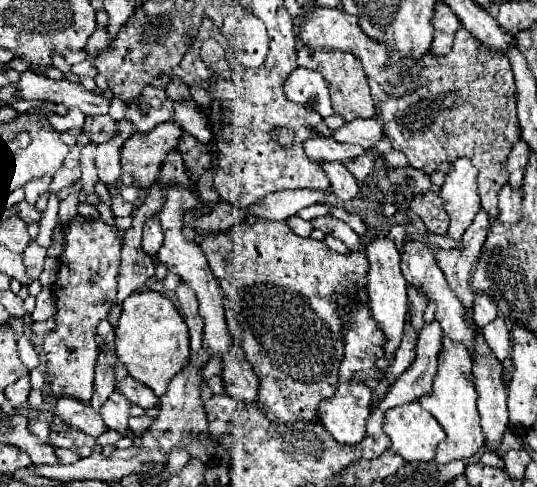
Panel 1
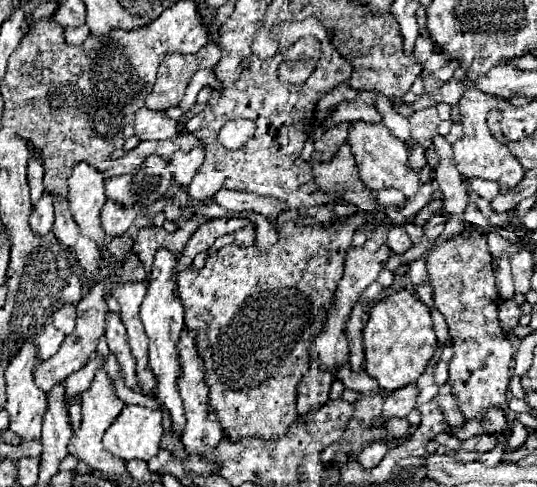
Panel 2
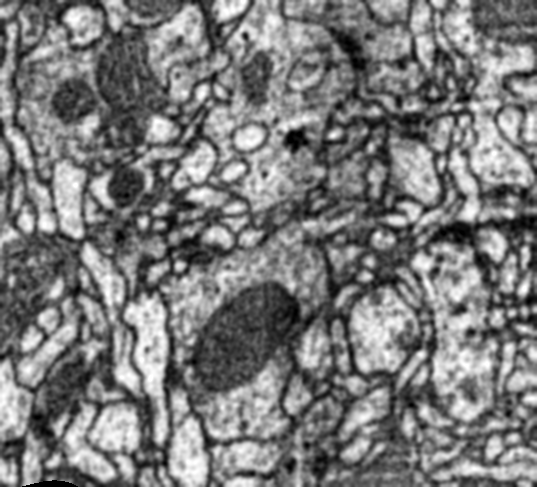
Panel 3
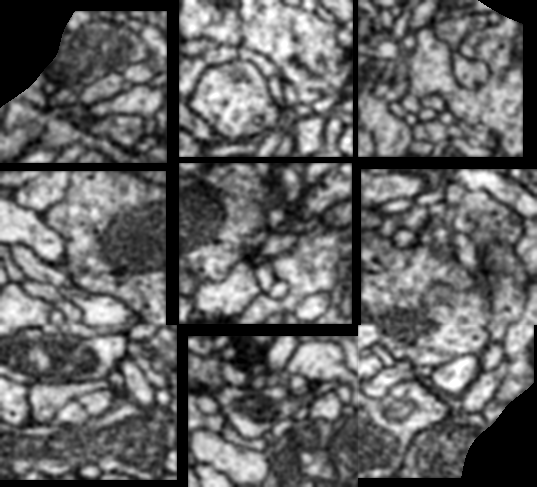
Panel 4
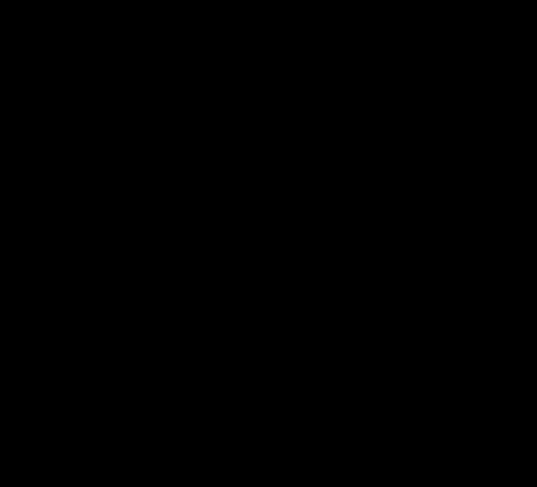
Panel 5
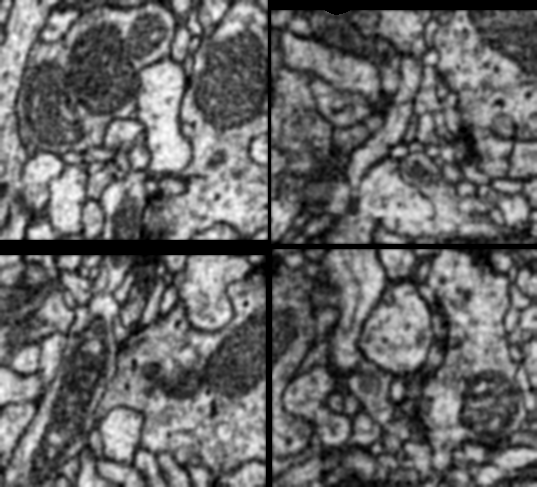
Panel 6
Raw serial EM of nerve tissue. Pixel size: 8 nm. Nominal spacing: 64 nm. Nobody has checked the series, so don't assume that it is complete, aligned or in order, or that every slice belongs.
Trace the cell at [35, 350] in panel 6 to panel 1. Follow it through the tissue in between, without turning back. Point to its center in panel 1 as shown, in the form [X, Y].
[497, 337]

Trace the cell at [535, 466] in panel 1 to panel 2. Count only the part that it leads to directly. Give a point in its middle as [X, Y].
[5, 477]

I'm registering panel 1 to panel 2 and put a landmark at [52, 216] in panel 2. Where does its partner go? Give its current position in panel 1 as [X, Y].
[499, 212]

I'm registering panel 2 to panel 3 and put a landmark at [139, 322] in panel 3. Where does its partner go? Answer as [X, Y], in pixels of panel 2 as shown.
[154, 326]

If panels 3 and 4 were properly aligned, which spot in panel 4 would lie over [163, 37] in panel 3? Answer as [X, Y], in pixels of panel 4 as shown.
[404, 419]

